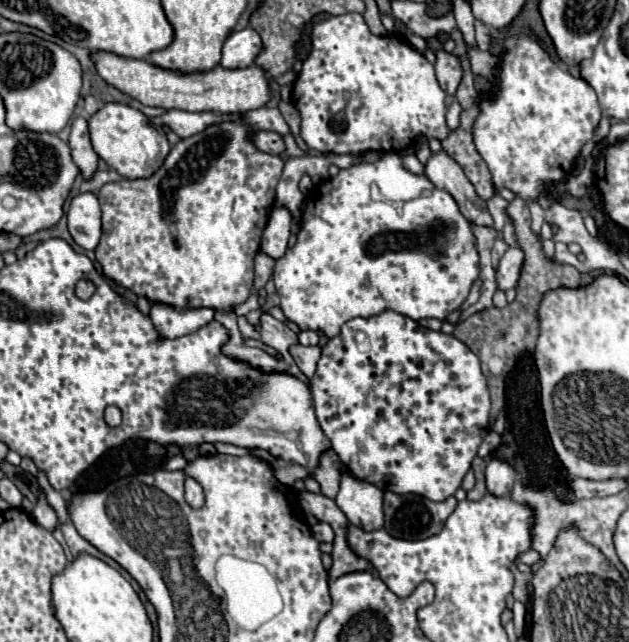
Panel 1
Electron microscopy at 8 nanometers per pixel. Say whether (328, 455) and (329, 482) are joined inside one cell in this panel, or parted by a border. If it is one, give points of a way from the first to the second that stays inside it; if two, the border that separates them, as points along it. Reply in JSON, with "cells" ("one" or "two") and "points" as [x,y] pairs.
{"cells":"one","points":[[327,469]]}

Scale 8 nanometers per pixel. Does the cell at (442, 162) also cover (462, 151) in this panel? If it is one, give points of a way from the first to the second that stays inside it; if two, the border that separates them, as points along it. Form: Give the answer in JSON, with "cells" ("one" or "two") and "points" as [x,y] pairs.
{"cells":"two","points":[[442,150],[446,151],[460,165],[464,175],[474,186],[478,197],[488,203]]}

